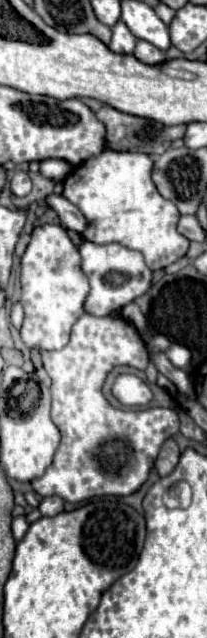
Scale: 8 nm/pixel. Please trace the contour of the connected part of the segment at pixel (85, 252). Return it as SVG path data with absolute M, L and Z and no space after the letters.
M83 240L83 244L79 246L79 254L81 254L81 268L89 278L91 286L83 308L91 316L109 316L111 312L117 312L125 304L145 294L151 286L153 272L143 262L143 256L135 250L129 250L121 244L95 244Z

